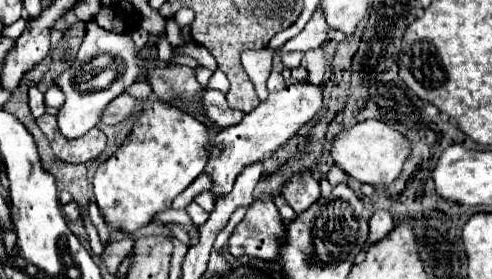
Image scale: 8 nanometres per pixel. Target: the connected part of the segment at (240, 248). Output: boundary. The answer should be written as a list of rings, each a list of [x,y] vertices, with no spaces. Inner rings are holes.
[[[263,193],[255,199],[245,217],[235,225],[227,249],[233,257],[257,257],[257,259],[275,259],[277,245],[275,237],[283,233],[283,219],[273,203],[273,197]]]

